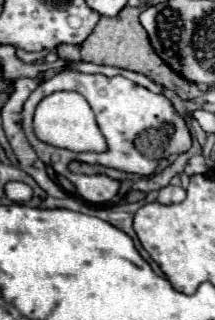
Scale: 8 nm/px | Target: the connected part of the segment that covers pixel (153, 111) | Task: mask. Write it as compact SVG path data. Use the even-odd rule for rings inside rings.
M62 70L58 74L54 74L52 78L48 78L44 82L44 94L32 94L26 102L24 102L24 108L22 108L22 130L28 138L28 142L32 144L34 152L38 154L38 158L52 166L58 174L66 176L78 190L78 194L92 202L92 204L106 204L110 202L120 184L108 176L82 176L82 174L72 174L68 170L68 164L72 160L80 160L80 162L86 162L86 164L102 164L102 166L108 166L108 168L116 168L116 170L122 170L122 172L128 172L128 174L138 174L138 176L152 176L158 162L172 156L172 154L182 154L182 152L188 152L190 146L192 146L192 136L190 136L190 130L184 122L184 118L174 110L174 104L164 96L164 94L154 94L122 76L114 76L114 78L108 78L108 76L102 76L102 74L82 74L82 72L74 72L74 70ZM58 90L74 90L74 92L80 92L90 108L94 110L94 116L96 116L96 122L100 126L100 132L104 134L106 142L108 142L108 152L104 154L96 154L96 152L88 152L88 154L74 154L70 150L64 150L64 148L56 148L56 146L50 146L42 140L38 140L32 132L32 116L34 116L34 110L38 106L38 102L42 98L46 98L48 94L52 92L58 92Z

